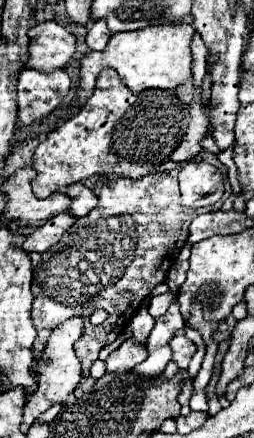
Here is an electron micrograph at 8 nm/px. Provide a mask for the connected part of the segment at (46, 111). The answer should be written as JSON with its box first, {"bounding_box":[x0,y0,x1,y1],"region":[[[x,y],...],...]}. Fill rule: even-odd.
{"bounding_box":[18,69,70,127],"region":[[[24,69],[18,77],[18,125],[30,127],[34,121],[48,117],[68,95],[70,77],[64,69],[40,73]]]}

